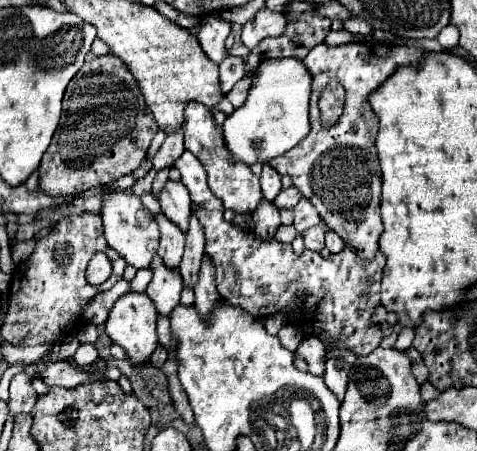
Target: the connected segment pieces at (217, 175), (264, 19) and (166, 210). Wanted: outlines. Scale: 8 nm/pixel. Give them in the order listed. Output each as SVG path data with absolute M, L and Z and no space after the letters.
M195 102L187 104L183 132L185 132L185 150L193 152L199 158L199 162L205 166L209 176L209 188L223 202L223 208L233 210L235 214L253 214L257 206L263 202L259 178L249 170L247 164L231 162L231 152L227 150L223 140L223 130L215 128L213 114Z
M263 8L263 10L259 10L259 12L255 14L253 20L249 20L249 22L243 26L241 40L243 40L243 44L251 50L251 48L255 48L263 38L283 34L283 28L285 28L285 16L279 14L279 12L271 12L271 10L267 10L267 8Z
M167 182L159 196L159 204L163 208L163 214L181 228L181 232L187 232L189 218L191 218L191 198L189 192L181 186L181 182Z

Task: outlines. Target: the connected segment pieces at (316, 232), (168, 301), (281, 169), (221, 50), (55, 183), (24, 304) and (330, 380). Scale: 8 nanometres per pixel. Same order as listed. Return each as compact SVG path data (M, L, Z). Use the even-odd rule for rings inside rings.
M323 224L315 226L315 228L309 228L307 232L301 234L303 236L303 242L305 242L305 248L307 250L313 250L313 252L321 252L325 248L325 240L323 240Z
M155 256L151 270L153 270L153 280L147 286L145 294L153 300L159 314L169 316L171 310L179 304L179 298L181 298L181 288L183 288L181 276L179 276L177 270L171 272L171 268L167 268L159 260L159 256Z
M361 42L343 44L343 46L327 46L319 44L313 48L303 64L313 78L311 102L309 102L309 134L283 156L271 158L269 166L273 166L281 176L291 176L293 186L317 208L323 222L335 230L347 246L351 246L363 260L373 260L379 252L377 240L383 234L381 222L381 166L377 158L375 138L379 130L379 120L369 106L369 96L387 80L395 70L403 66L417 68L425 58L427 50L419 46L397 46L397 44L377 44L367 46ZM329 80L341 80L347 98L343 116L327 130L321 124L317 100L323 86Z
M215 16L203 18L203 26L197 34L197 40L199 40L203 52L207 54L207 58L215 64L221 64L227 58L225 40L229 36L229 30L231 30L231 24L225 20L219 20Z
M89 52L87 62L67 86L61 124L39 166L39 188L53 198L79 196L89 188L111 186L117 178L131 174L159 130L123 60L113 54L95 56Z
M81 214L69 216L61 220L49 236L37 242L35 252L27 262L21 262L13 274L11 292L9 292L9 310L5 316L5 324L1 328L1 340L13 346L35 346L35 344L57 344L71 334L65 330L69 324L77 322L87 306L87 302L121 280L127 264L111 252L105 236L99 214ZM95 252L105 252L113 262L113 276L101 286L91 286L85 280L87 262Z
M339 358L327 360L327 370L325 370L323 380L325 380L327 388L339 400L343 400L343 396L345 396L345 390L347 390L347 384L349 384L349 370L351 370L351 364L347 364L345 360L339 360Z

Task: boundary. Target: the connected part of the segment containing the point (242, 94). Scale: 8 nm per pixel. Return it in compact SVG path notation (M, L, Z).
M245 76L243 80L239 80L235 86L233 86L233 90L227 94L227 100L235 106L235 108L239 108L243 102L245 102L245 98L247 98L247 88L251 86L251 78L249 76Z

